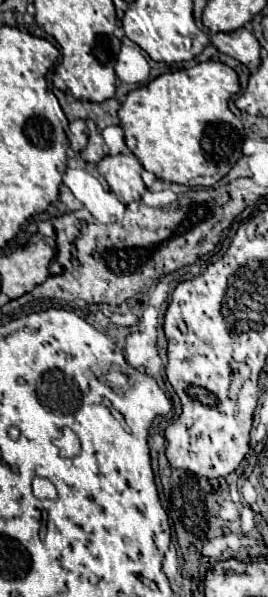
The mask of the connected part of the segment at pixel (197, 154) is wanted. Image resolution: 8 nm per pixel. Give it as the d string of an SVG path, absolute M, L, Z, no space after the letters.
M204 61L190 67L190 75L180 69L176 73L164 73L152 79L150 83L132 89L122 103L118 117L124 129L124 139L128 149L140 159L142 167L154 173L160 179L182 183L186 187L210 187L238 163L242 157L244 143L244 125L242 121L228 109L228 101L234 93L240 91L238 75L224 63Z

